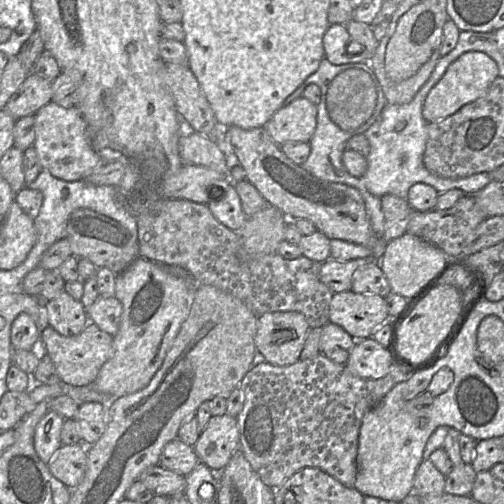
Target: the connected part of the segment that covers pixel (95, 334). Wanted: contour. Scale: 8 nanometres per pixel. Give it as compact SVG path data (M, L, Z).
M88 322L77 335L66 337L47 325L41 331L41 349L49 356L60 380L65 385L86 386L97 377L100 369L112 354L113 336L102 331L93 322Z

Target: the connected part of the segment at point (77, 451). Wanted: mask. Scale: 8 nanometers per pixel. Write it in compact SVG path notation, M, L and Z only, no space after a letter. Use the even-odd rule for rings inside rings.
M83 443L61 445L47 464L51 474L69 489L82 481L87 465L87 446Z

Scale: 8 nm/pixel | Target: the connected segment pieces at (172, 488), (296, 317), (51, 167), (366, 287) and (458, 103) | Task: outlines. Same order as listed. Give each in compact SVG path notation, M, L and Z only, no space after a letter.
M159 464L144 470L138 480L142 481L155 495L171 497L183 494L186 488L185 476Z
M300 312L264 313L258 317L256 349L272 365L292 365L299 360L310 329L305 316Z
M50 101L34 117L35 138L32 146L42 169L46 169L54 177L68 182L85 179L104 163L91 146L86 121L76 106L63 107Z
M370 261L354 272L350 290L355 293L377 294L382 297L392 292L379 262L376 261Z
M469 51L452 62L442 78L427 95L422 116L427 123L443 120L461 107L478 99L499 76L496 62L484 52Z

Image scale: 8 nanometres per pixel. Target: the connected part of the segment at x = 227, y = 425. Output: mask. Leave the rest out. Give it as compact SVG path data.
M224 414L212 416L194 446L200 460L214 472L220 472L239 449L237 419Z

